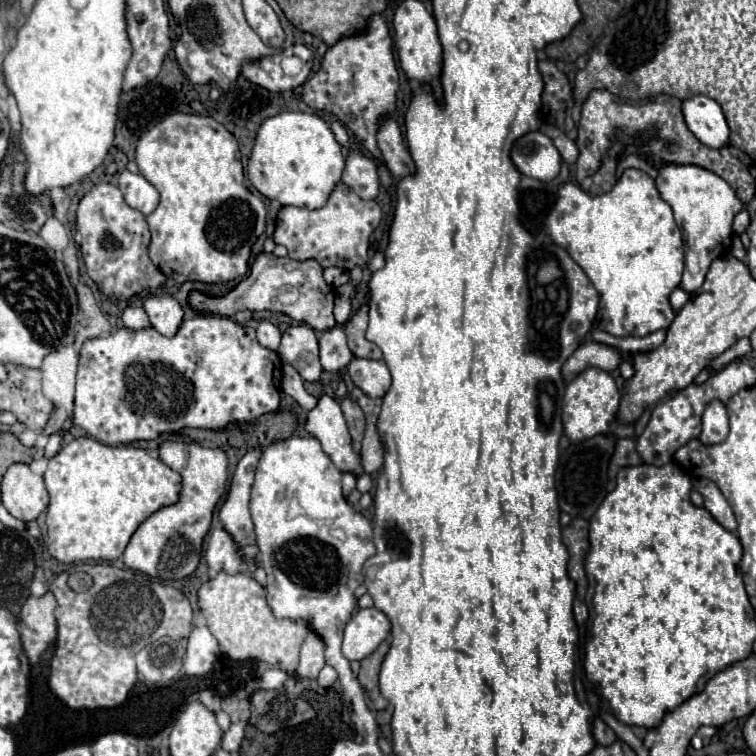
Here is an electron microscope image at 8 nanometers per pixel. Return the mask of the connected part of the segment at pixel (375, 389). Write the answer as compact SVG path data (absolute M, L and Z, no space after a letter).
M354 357L348 365L348 375L368 397L382 397L390 387L390 371L384 361Z

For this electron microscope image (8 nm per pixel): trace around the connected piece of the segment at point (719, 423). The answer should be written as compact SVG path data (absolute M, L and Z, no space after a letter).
M714 399L704 409L700 441L706 445L714 445L714 443L722 443L726 435L728 435L728 411L724 403Z

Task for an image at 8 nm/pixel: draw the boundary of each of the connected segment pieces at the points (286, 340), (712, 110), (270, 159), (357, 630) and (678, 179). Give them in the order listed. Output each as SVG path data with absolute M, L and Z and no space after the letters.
M292 325L284 331L278 347L282 361L290 363L306 381L316 381L322 373L318 337L308 325Z
M694 95L682 101L684 119L688 123L688 129L708 147L718 149L728 143L728 125L724 119L724 113L720 105L706 97L706 95Z
M282 112L264 119L258 127L248 161L248 179L264 197L276 199L282 205L318 209L328 201L342 171L342 149L336 143L330 125L318 115Z
M358 609L344 629L342 653L348 661L362 661L388 637L390 621L378 609Z
M664 165L658 171L656 187L662 199L672 207L676 225L680 227L688 249L698 253L700 271L696 275L684 271L680 287L694 293L706 279L706 271L716 257L722 257L732 247L732 219L742 209L742 201L736 197L734 189L716 173L696 167L696 165Z

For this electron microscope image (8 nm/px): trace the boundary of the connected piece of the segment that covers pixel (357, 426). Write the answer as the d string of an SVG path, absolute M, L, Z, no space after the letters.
M344 399L344 401L340 401L340 405L342 405L344 419L346 419L350 437L352 437L352 447L356 453L360 453L360 443L362 443L362 435L364 435L364 413L352 399Z

